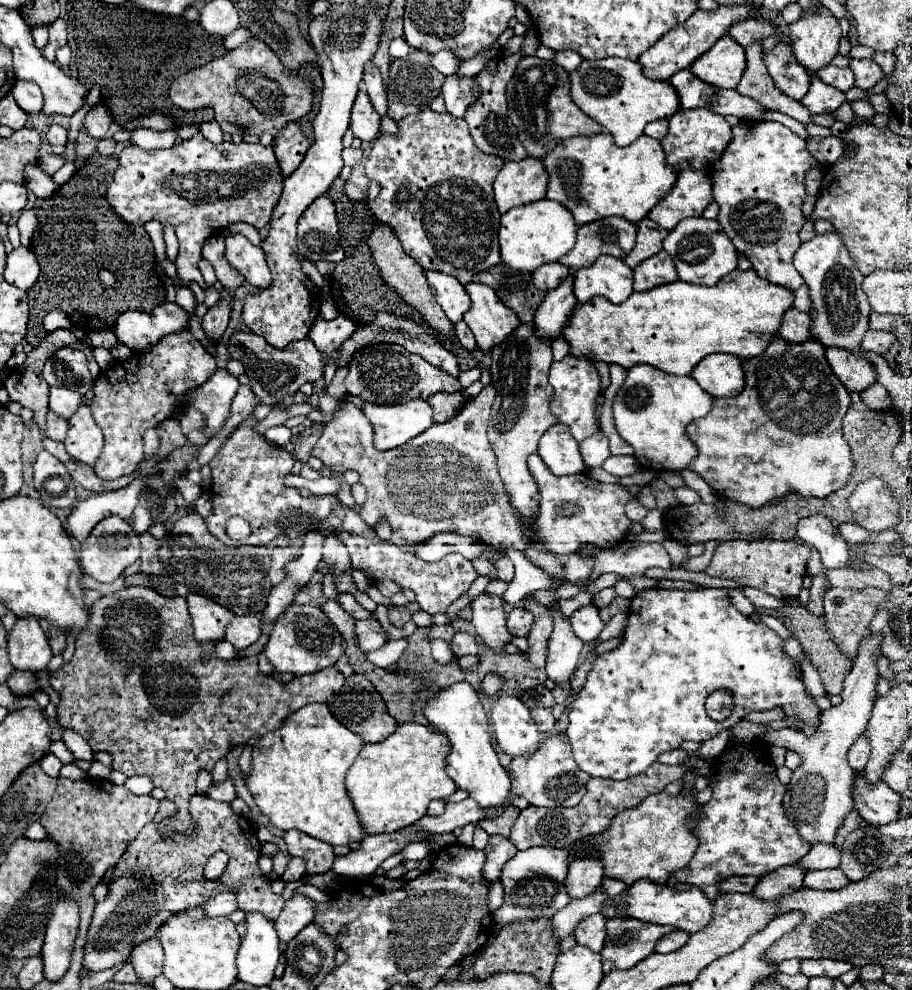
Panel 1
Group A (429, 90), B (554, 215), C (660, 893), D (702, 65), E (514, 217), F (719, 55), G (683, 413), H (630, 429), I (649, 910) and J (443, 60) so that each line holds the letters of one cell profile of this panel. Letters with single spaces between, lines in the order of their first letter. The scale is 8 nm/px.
A
B E
C I
D F
G H
J

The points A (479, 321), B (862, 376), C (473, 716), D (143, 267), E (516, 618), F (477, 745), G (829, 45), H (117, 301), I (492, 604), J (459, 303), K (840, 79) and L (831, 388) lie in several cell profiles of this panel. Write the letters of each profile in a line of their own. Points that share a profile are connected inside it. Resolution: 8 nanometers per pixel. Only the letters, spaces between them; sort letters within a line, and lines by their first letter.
A
B
C F
D H
E
G
I
J
K
L

